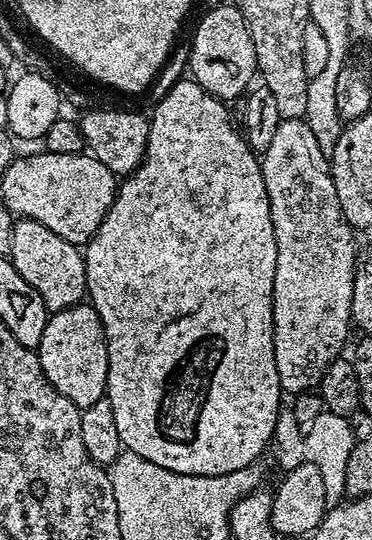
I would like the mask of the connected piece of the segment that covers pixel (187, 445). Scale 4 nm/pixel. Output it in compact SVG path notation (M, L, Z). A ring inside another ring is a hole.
M191 79L185 81L176 81L164 93L164 98L156 105L156 110L150 113L149 127L149 143L146 147L144 161L140 166L123 180L119 182L116 197L112 201L110 211L102 219L102 223L98 227L98 231L88 240L87 245L83 246L84 266L86 267L86 283L88 284L87 296L90 298L90 303L98 311L98 315L102 319L102 327L104 328L104 338L108 344L108 391L107 399L110 407L114 407L114 423L118 427L118 435L120 436L120 444L127 452L134 455L142 455L142 459L150 459L150 463L158 463L158 467L166 467L166 471L174 471L182 475L226 475L230 471L238 471L246 469L257 464L256 460L264 453L264 448L267 445L273 444L276 436L276 422L282 416L280 410L280 397L282 398L282 390L280 380L278 379L278 367L274 363L274 347L278 343L274 340L274 327L272 326L272 288L274 287L274 271L278 263L278 247L274 239L274 223L270 215L270 199L266 191L266 183L262 179L262 171L260 170L260 157L253 153L248 142L245 141L243 132L239 128L232 126L232 117L228 114L229 106L225 102L219 101L214 95L210 95L210 91L206 91Z

